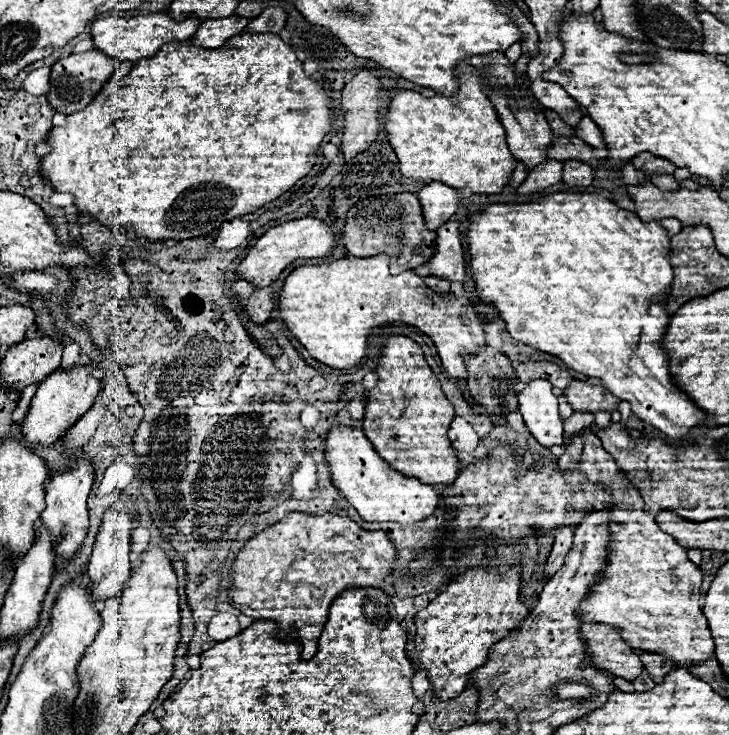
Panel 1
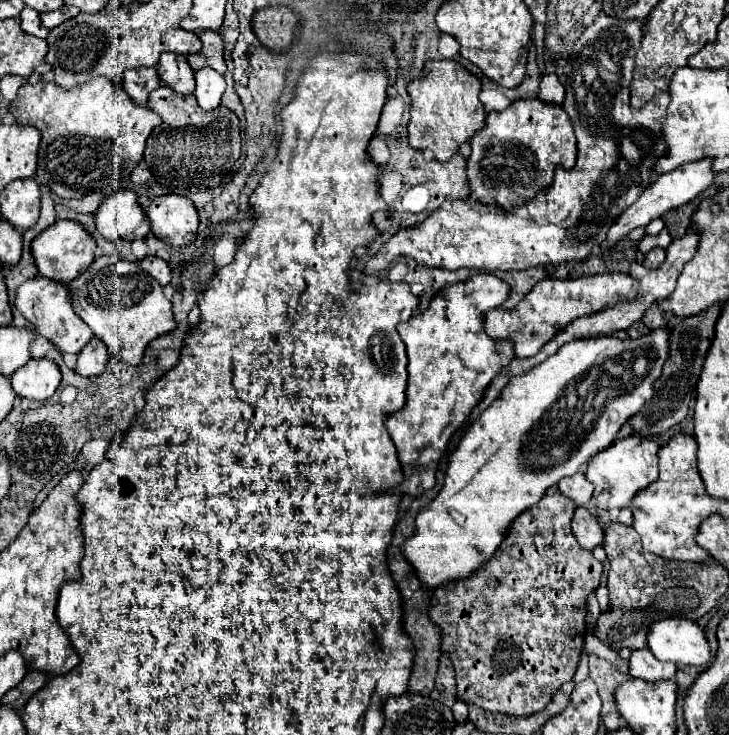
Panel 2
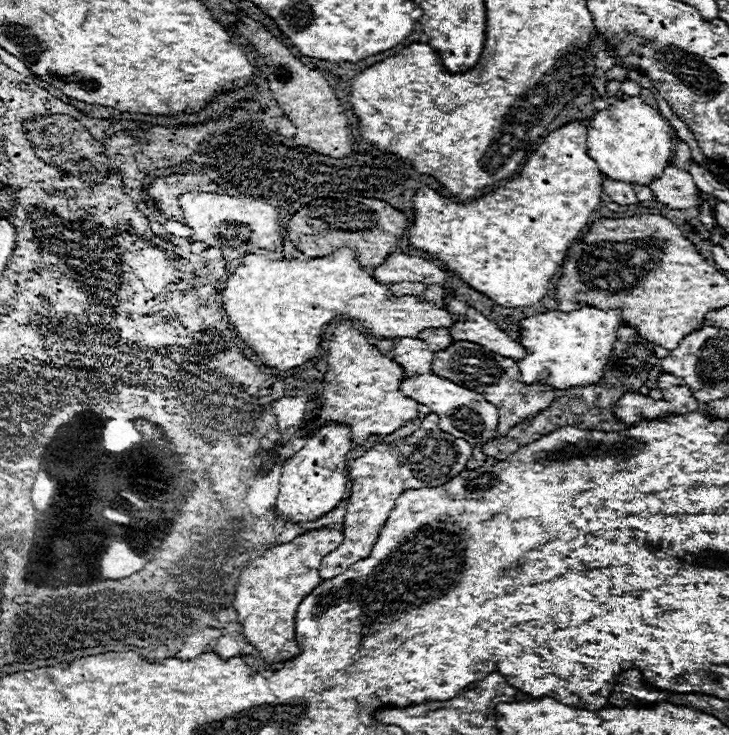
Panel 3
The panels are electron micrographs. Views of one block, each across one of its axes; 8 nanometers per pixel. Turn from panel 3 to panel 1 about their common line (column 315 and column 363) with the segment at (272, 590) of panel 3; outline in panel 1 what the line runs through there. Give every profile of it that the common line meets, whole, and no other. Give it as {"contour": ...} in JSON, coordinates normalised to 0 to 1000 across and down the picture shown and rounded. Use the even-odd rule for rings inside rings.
{"contour":[[[398,697],[390,710],[381,710],[365,721],[359,721],[357,727],[351,727],[335,746],[332,751],[324,756],[321,762],[321,797],[316,803],[316,819],[321,822],[321,827],[326,827],[332,835],[350,841],[353,844],[376,844],[381,849],[387,849],[387,854],[406,854],[409,857],[409,871],[417,873],[417,876],[431,876],[431,884],[433,884],[433,876],[436,876],[436,865],[442,863],[444,857],[444,849],[447,849],[447,838],[450,838],[450,830],[455,824],[455,819],[464,814],[464,808],[469,808],[472,803],[480,803],[480,800],[521,800],[524,805],[529,805],[532,811],[535,803],[529,800],[529,789],[538,784],[538,776],[543,773],[543,746],[540,746],[540,737],[524,724],[524,721],[516,721],[516,724],[505,724],[505,721],[497,721],[488,710],[483,710],[480,705],[475,702],[461,702],[461,699],[442,699],[442,702],[428,702],[428,699],[412,699],[412,697]]]}

